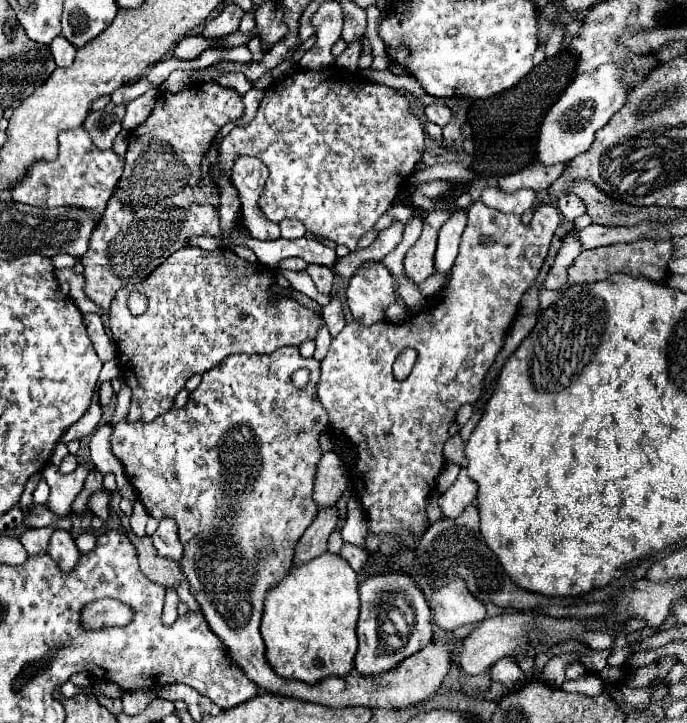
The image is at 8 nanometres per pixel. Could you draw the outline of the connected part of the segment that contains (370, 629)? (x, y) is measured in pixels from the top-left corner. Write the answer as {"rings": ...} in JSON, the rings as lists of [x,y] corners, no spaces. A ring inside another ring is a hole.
{"rings":[[[395,572],[393,576],[371,576],[361,582],[359,594],[361,594],[361,614],[357,624],[357,638],[359,638],[359,652],[355,656],[357,674],[383,674],[385,670],[393,670],[393,666],[399,666],[399,662],[423,650],[431,642],[433,632],[431,632],[429,604],[423,592],[415,586],[411,576],[401,572]]]}

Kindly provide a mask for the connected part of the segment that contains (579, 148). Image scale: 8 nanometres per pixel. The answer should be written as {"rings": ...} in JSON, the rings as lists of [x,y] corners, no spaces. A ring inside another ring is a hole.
{"rings":[[[603,64],[593,74],[575,74],[541,122],[537,136],[537,160],[545,166],[553,166],[559,162],[569,162],[587,152],[593,144],[595,132],[603,128],[627,102],[629,90],[629,86],[621,84],[621,70],[617,64]]]}

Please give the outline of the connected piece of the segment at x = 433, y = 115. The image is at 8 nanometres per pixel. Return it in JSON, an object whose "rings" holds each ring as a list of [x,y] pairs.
{"rings":[[[431,104],[425,108],[425,116],[429,122],[435,122],[439,126],[447,126],[453,118],[453,112],[447,108],[447,106],[441,106],[441,104]]]}

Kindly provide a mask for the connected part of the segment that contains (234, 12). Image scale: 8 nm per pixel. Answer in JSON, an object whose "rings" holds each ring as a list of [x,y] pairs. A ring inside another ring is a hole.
{"rings":[[[229,4],[221,14],[211,18],[203,30],[205,36],[227,36],[239,28],[239,22],[243,18],[243,8],[237,4]]]}

